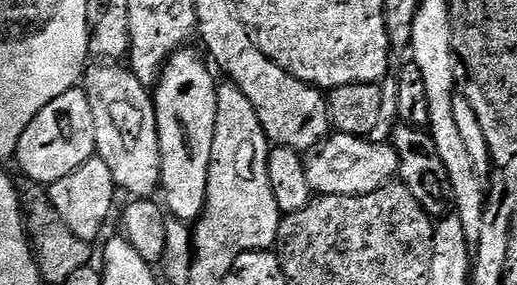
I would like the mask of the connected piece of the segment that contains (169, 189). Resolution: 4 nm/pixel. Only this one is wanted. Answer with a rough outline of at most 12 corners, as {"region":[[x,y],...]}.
{"region":[[176,51],[153,88],[161,196],[205,205],[219,92]]}

